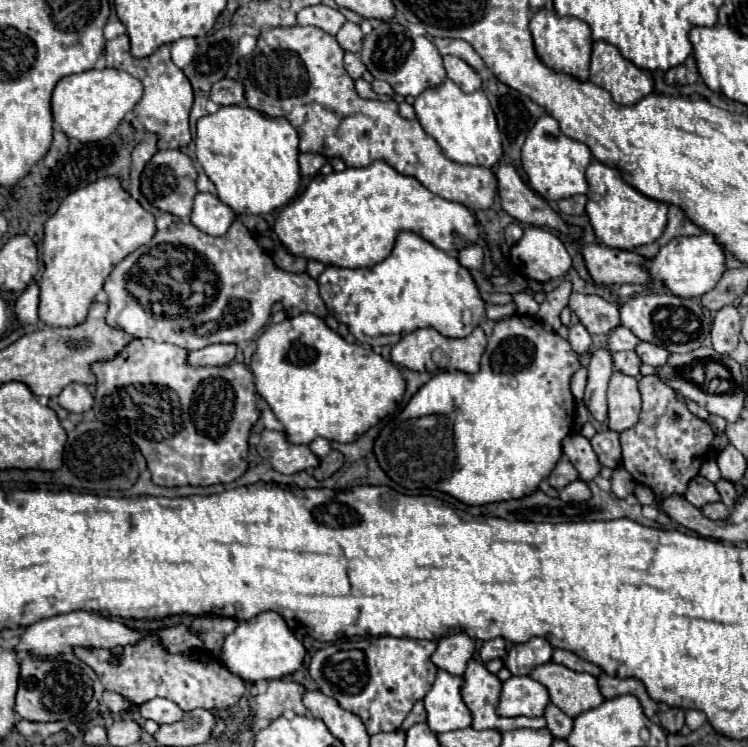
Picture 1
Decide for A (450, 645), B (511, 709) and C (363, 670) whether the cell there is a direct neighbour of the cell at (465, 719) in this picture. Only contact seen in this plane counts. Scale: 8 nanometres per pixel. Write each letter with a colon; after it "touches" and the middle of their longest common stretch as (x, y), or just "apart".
A: touches (450, 672)
B: apart
C: touches (431, 685)

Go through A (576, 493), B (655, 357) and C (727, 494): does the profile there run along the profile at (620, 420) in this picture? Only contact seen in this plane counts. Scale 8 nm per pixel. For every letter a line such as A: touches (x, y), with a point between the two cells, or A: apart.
A: apart
B: apart
C: apart

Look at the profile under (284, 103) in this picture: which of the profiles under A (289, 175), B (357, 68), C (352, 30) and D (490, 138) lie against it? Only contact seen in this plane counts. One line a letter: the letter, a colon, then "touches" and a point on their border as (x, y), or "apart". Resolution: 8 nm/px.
A: touches (279, 117)
B: touches (345, 68)
C: touches (339, 44)
D: touches (443, 153)

